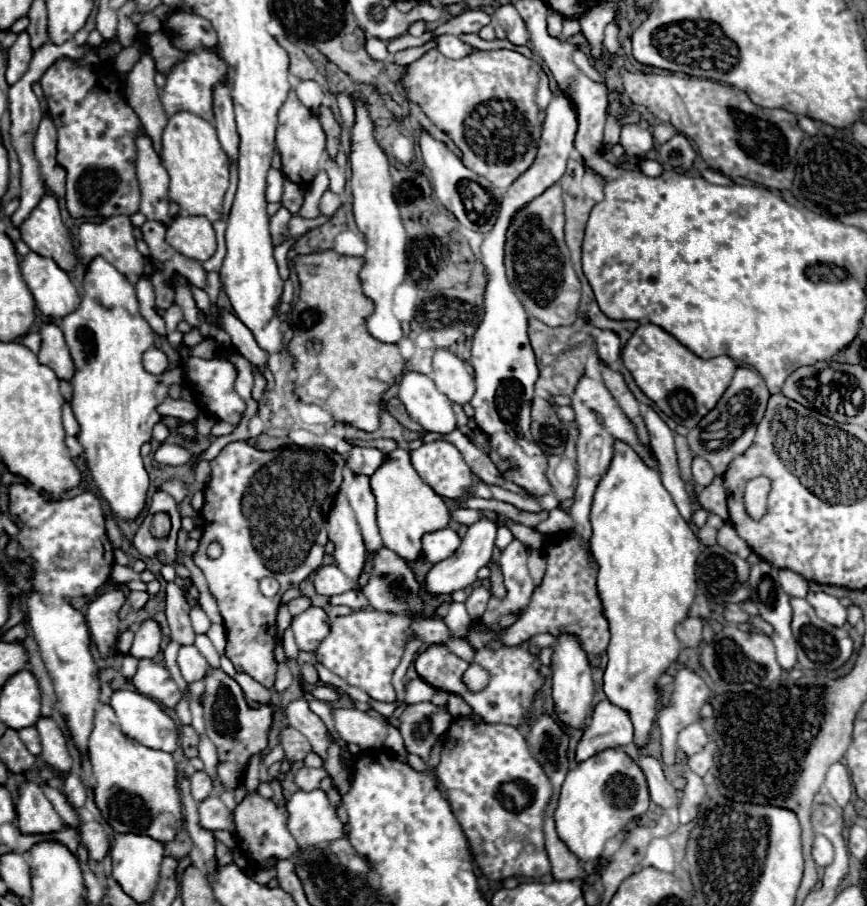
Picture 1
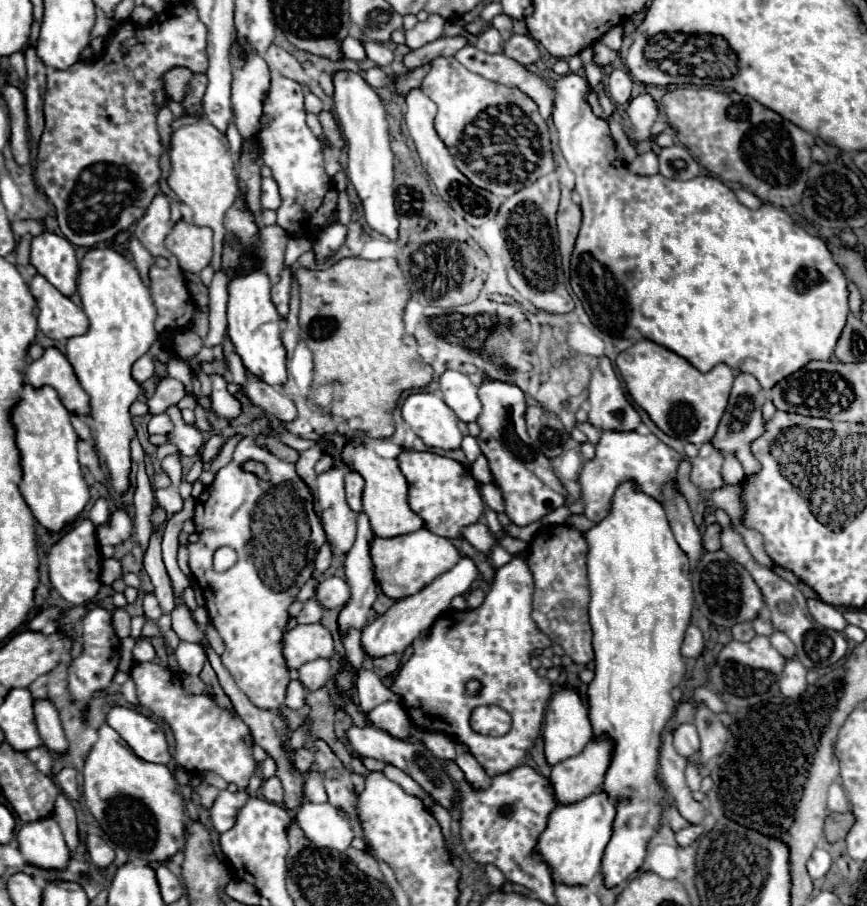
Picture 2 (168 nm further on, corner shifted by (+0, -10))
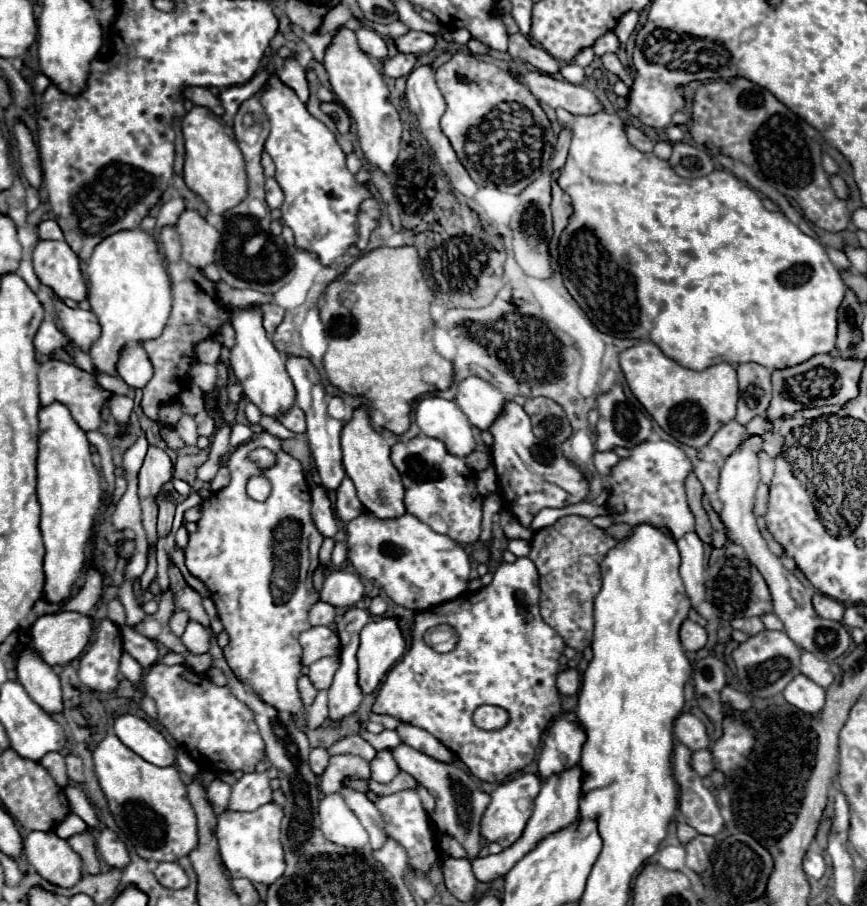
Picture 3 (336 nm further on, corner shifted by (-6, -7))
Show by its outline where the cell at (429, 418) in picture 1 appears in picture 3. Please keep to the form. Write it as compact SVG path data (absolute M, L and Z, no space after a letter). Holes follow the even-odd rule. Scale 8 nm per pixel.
M439 396L423 398L415 410L415 422L425 436L441 440L453 456L465 458L477 446L467 416L451 400Z

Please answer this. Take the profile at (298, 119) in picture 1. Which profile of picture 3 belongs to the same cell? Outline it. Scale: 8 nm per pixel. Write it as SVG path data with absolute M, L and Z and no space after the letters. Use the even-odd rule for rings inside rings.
M277 76L269 80L269 90L263 94L263 108L271 120L271 134L265 140L265 150L275 162L275 180L279 182L285 194L285 202L281 206L281 222L293 230L297 250L313 252L317 254L317 260L323 266L331 266L337 256L345 256L349 246L353 246L359 240L357 212L361 202L371 198L369 184L357 184L355 174L351 174L345 164L345 154L337 144L333 132L321 120L313 118L307 112L305 104L297 98L297 94L285 84L281 84Z

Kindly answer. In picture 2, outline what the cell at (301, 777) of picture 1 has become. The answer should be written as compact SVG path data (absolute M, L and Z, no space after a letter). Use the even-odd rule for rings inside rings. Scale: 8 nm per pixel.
M307 773L305 785L303 785L303 797L305 797L305 801L311 801L311 803L325 803L327 801L327 791L321 783L319 773Z

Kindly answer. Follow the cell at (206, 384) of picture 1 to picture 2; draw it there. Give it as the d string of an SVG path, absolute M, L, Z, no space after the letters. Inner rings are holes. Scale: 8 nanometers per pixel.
M209 375L211 385L213 385L213 393L211 393L211 405L213 405L213 413L219 419L225 421L233 421L241 415L241 403L237 397L233 397L227 391L227 381L221 375Z

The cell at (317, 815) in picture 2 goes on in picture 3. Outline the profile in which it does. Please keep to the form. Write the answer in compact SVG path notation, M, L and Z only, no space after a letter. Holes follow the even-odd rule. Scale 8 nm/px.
M339 792L321 798L319 818L321 832L327 840L353 850L361 850L369 844L367 830L361 826L359 818L353 814L353 810L347 806L345 798Z

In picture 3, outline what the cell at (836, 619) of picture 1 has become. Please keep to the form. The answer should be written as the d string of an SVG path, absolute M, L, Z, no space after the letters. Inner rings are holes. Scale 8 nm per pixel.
M817 592L817 594L813 596L813 608L815 608L815 612L817 612L821 618L841 622L841 618L843 618L843 608L845 608L845 606L843 606L841 602L837 602L837 600L833 600L833 598Z

